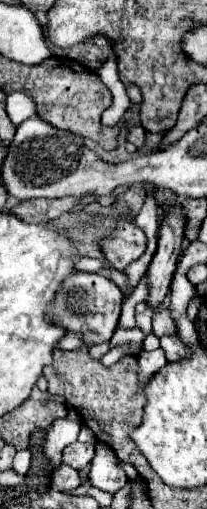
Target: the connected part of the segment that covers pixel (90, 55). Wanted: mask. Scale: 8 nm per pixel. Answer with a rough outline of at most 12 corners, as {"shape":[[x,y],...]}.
{"shape":[[90,36],[74,48],[50,48],[62,58],[98,70],[110,54],[106,36]]}

